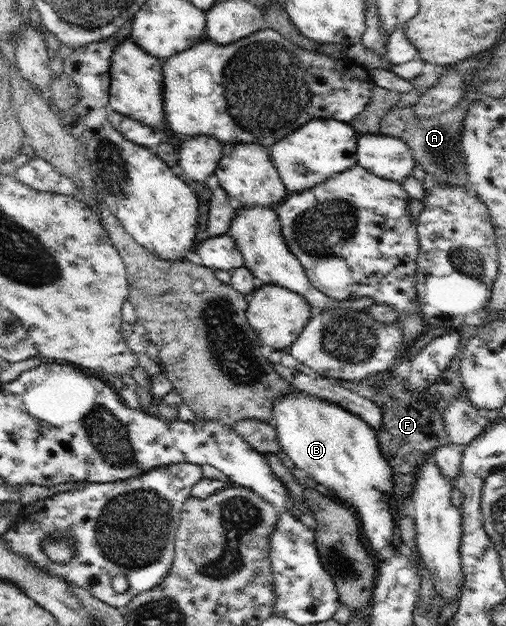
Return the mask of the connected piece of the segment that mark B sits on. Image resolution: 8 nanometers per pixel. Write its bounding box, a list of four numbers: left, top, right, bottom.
[272,389,397,553]

